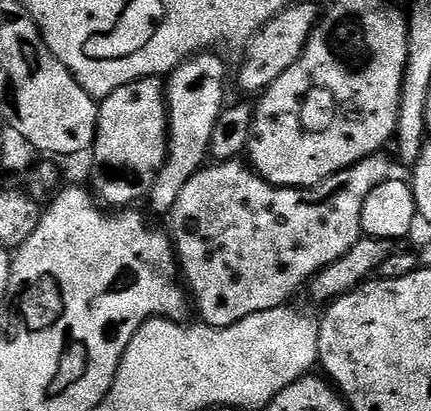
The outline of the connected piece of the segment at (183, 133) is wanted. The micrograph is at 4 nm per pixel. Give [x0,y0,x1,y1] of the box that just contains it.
[148,51,226,216]

